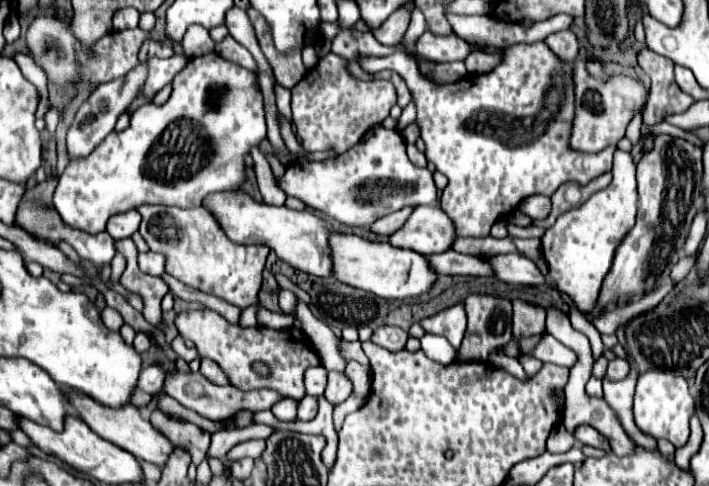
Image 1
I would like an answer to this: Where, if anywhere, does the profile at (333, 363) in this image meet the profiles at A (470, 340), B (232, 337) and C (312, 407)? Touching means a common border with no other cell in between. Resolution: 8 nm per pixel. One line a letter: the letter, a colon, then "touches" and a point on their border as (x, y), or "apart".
A: apart
B: touches (312, 346)
C: apart

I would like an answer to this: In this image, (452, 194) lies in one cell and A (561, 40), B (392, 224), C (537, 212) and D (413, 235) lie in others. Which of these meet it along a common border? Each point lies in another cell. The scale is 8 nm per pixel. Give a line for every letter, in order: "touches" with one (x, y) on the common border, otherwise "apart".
A: touches (556, 54)
B: apart
C: touches (530, 195)
D: touches (449, 219)

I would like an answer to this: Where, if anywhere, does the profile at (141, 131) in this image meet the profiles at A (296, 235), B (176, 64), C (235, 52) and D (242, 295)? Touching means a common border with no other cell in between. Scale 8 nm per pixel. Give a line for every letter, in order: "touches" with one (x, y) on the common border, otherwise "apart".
A: touches (218, 191)
B: touches (180, 71)
C: touches (234, 62)
D: touches (169, 205)

